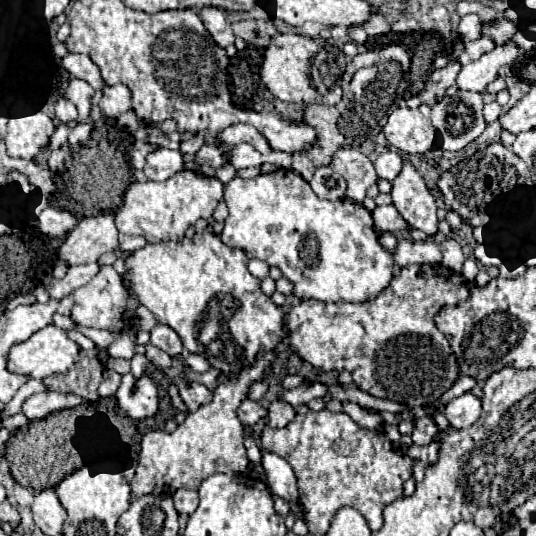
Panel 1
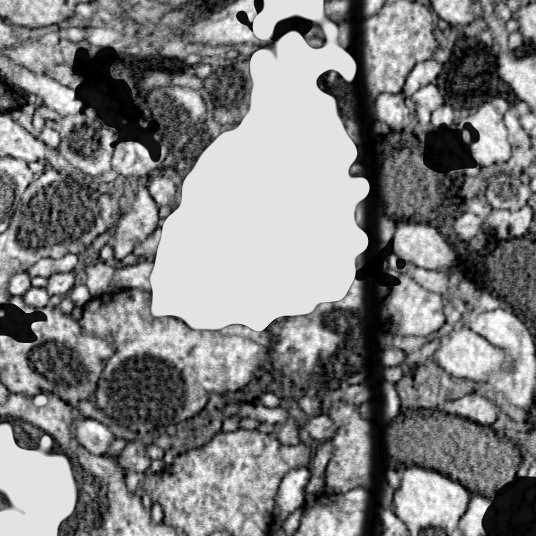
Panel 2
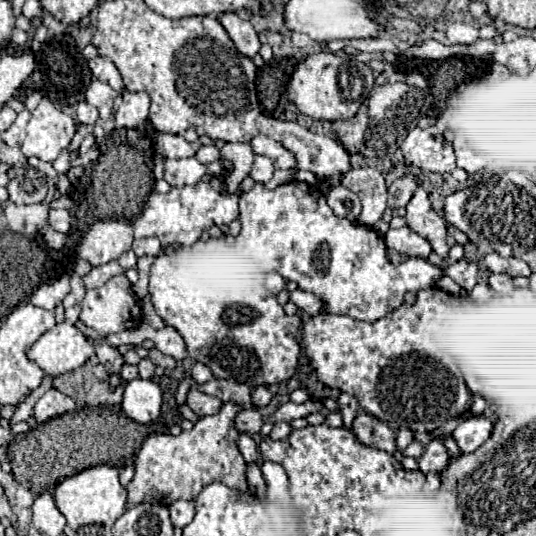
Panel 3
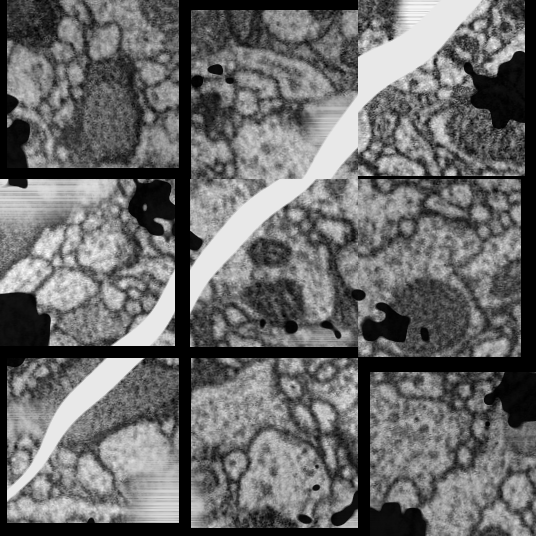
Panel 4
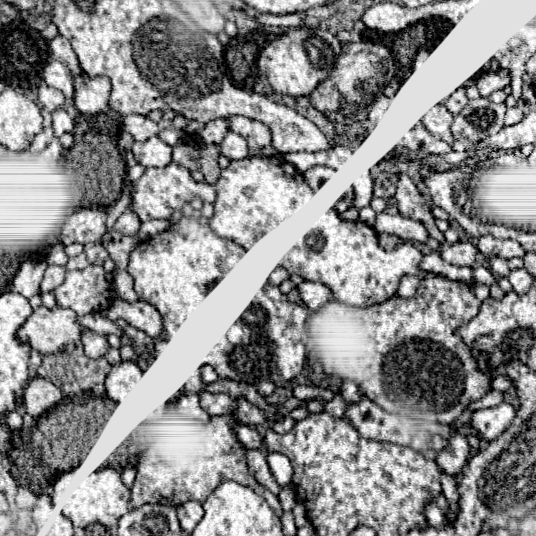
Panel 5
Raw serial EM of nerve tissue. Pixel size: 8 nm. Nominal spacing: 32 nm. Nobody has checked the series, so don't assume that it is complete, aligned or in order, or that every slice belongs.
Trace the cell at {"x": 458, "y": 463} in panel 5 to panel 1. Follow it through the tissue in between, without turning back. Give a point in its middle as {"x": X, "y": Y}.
{"x": 424, "y": 431}

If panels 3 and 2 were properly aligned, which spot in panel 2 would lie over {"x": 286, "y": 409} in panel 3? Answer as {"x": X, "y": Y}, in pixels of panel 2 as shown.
{"x": 282, "y": 413}

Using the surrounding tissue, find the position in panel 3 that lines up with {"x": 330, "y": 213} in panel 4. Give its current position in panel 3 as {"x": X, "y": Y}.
{"x": 311, "y": 285}

